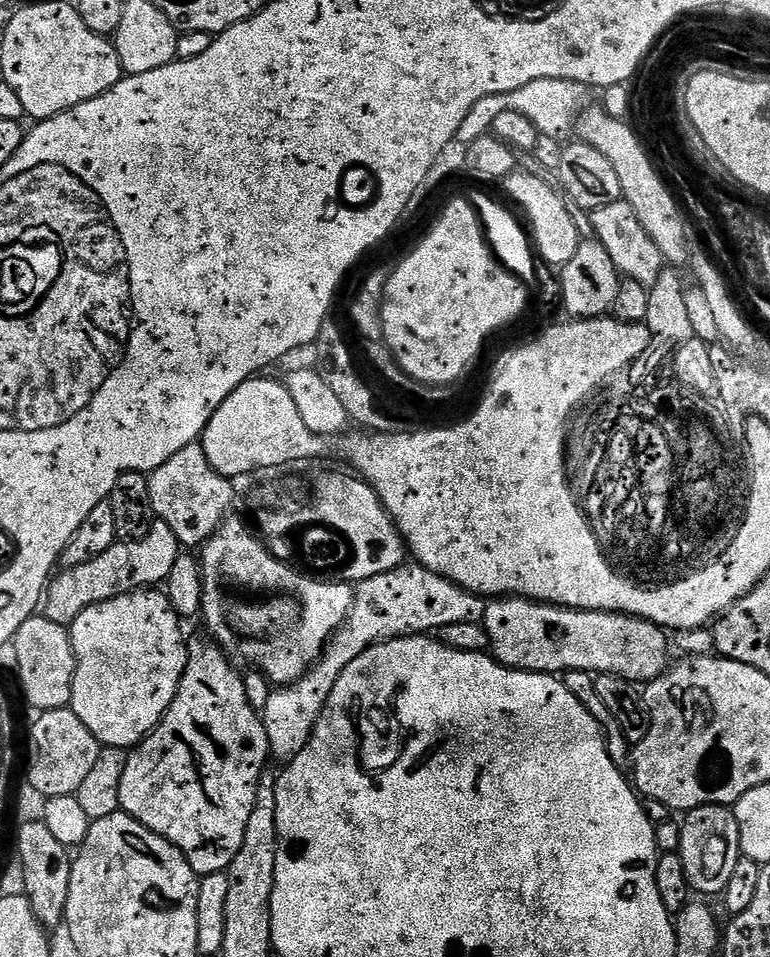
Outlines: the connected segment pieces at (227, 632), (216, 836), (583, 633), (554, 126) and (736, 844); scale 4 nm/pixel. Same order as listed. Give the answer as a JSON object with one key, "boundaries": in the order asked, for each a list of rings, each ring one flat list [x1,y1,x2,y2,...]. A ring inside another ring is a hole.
{"boundaries":[[[235,516,227,517,224,521,221,521,220,528,218,531,212,535,211,539,207,541,200,552,201,568,203,570,203,606,201,608,202,620,206,623,212,624,216,620,216,624,220,627,220,632,224,636,229,636,234,643,240,648,250,648,250,658,255,663,253,664,260,672,267,676,268,680,271,681,273,685,283,686,285,684,292,684,295,680,299,680,321,656,324,655,326,651,326,645,330,637,335,635,337,629,344,624,346,617,348,616,350,610,355,604,355,591,353,587,349,584,345,584,342,580,337,580,337,582,320,582,318,578,312,577,304,572,297,572,294,567,289,564,281,562,276,556,273,556,271,549,268,548,266,544,238,518],[222,580,226,580,232,584,242,586,244,588,250,588,258,592,282,592,284,594,294,594,296,595,296,600,264,600,261,604,247,604,244,600,220,600,222,592]],[[200,636,197,640,189,639,188,661,186,670,182,674,182,682,178,686,178,694,174,702,168,707,168,712,160,719,160,725,148,735,140,744,128,752,125,773,122,774,120,786,120,807,128,815,135,818,140,824,144,824,154,834,166,838,178,851,190,862,190,866,199,877,209,876,215,872,223,872,232,865,238,850,242,846,242,838,246,834,246,822,250,822,250,810,254,810,256,791,260,785,260,777,265,774,264,763,269,763,270,753,268,750,268,735,264,729,264,721,261,713,251,708,246,700,246,686,244,677,240,672,236,673,234,665,228,661,228,656,212,640]],[[506,596,503,598,492,598,485,603,484,606,484,619,482,621,484,629,486,630,486,634,488,635,488,647,490,649,490,655,493,660,497,660,500,664,506,665,507,668,517,668,519,672,547,672,549,674,563,674,566,672,591,672,593,674,606,674,617,676,620,679,627,680,636,686,644,686,647,685,648,681,656,680,663,674,663,672,668,671,670,667,670,659,668,660,668,644,670,648,670,640,666,637,665,629,660,628,657,624,652,624,648,620,643,620,642,618,638,618,637,616,627,616,626,614,622,614,621,612,587,612,586,610,578,610,577,608,561,608,554,604,541,604,538,600,530,600,527,596]],[[542,78,522,86,522,90,514,90,506,94,494,94,490,98,482,98,470,106,470,112,458,126,458,134,455,143,467,146,475,142,480,136,485,135,491,129,494,118,502,114,502,110,515,110,517,114,523,114,530,118,541,136,554,136,564,138,567,132,571,133,576,126,576,120,585,108,589,107,590,89,587,84,559,80,558,78]],[[707,804,692,809,683,820,678,851,682,866,686,866,688,887,693,893,701,892,704,896,719,897,726,890,730,873,734,871,734,866,742,855,735,811,723,804]]]}

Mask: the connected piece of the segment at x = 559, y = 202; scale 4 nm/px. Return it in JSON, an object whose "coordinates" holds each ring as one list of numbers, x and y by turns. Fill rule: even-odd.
{"coordinates":[[519,170,505,176,502,185,508,191,509,198,524,211,524,216,528,219,529,224,527,227,530,229,530,236,534,241,534,248,539,259,541,261,544,259,548,264,556,264,555,266,562,266,566,262,570,262,570,258,574,256,574,250,580,245,582,233,576,229,575,218,568,213,569,205,566,203,565,197,559,191,548,187,546,182,542,182,541,179]]}

